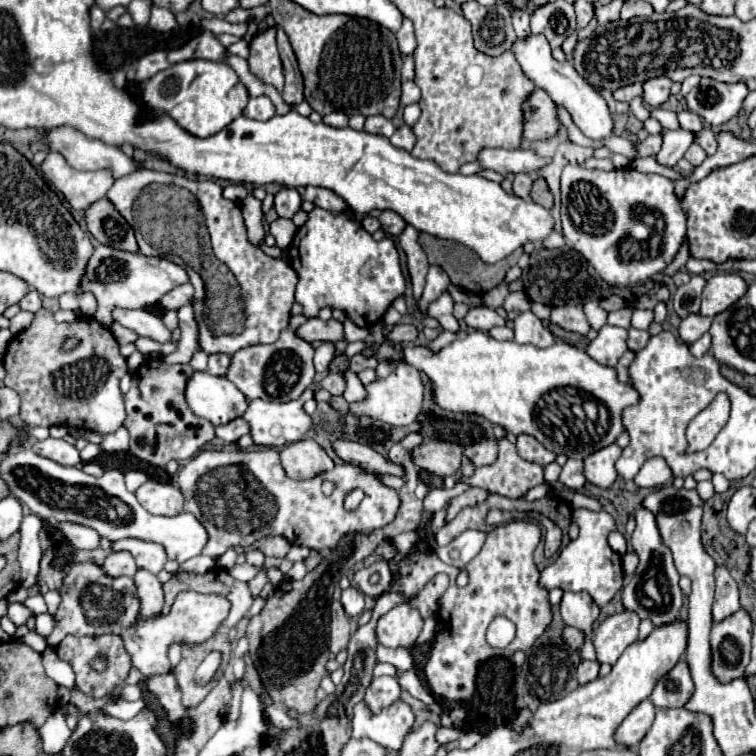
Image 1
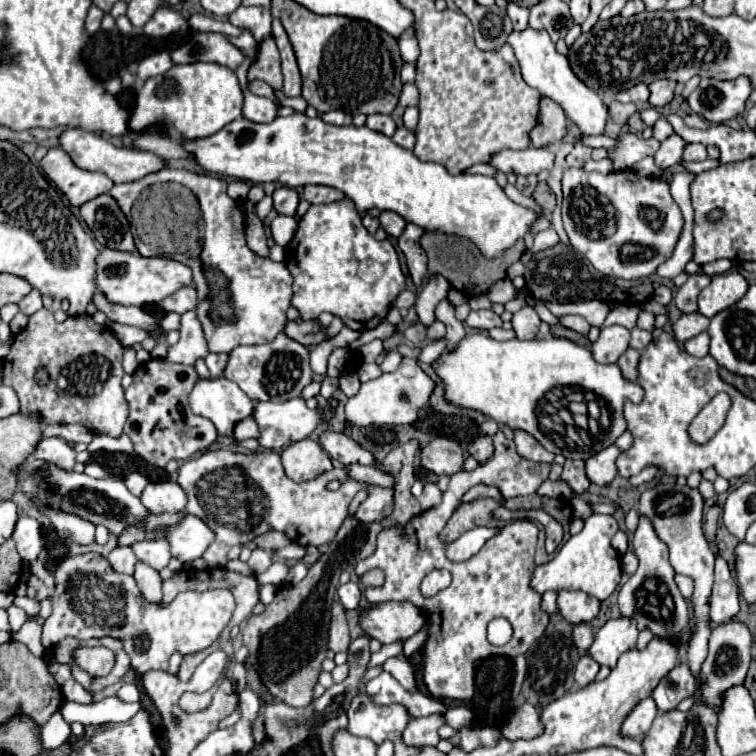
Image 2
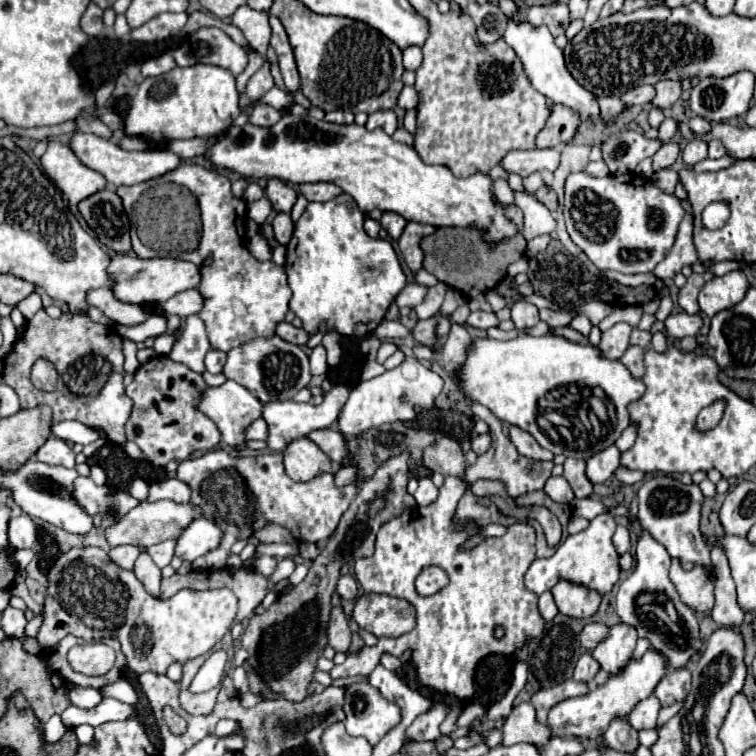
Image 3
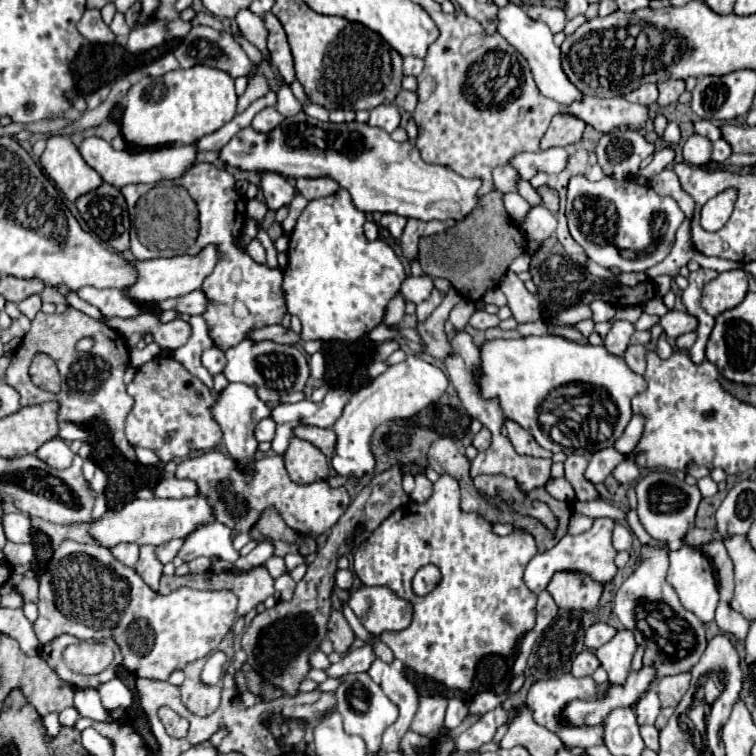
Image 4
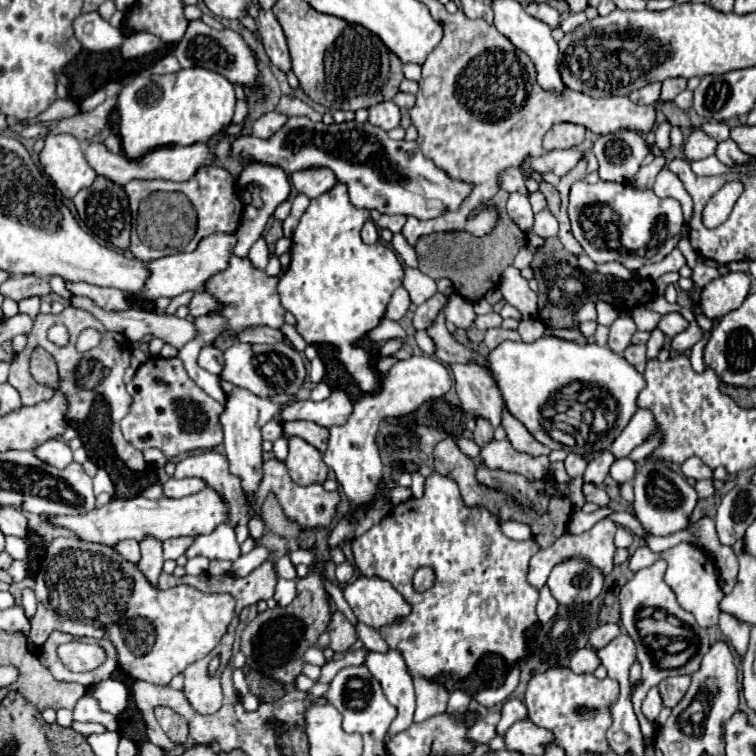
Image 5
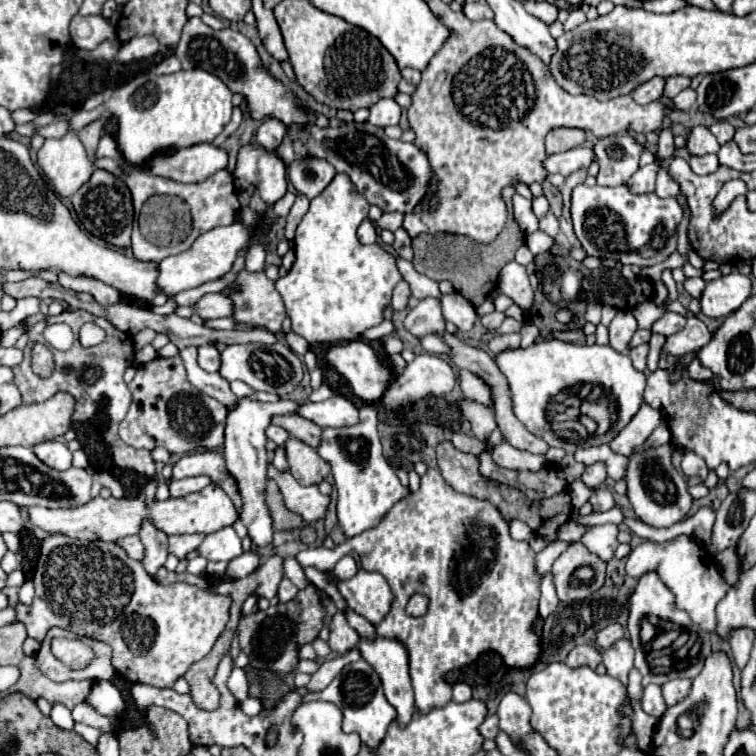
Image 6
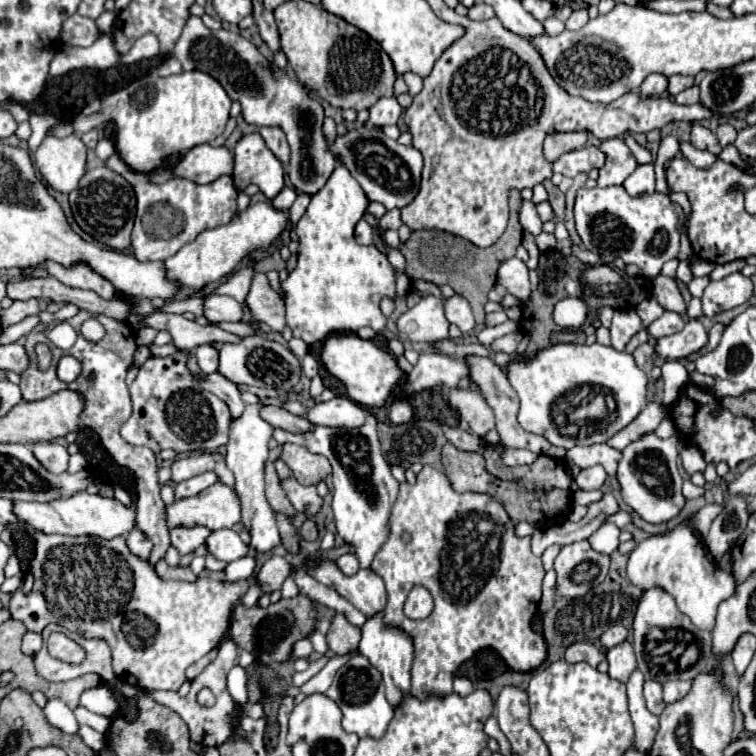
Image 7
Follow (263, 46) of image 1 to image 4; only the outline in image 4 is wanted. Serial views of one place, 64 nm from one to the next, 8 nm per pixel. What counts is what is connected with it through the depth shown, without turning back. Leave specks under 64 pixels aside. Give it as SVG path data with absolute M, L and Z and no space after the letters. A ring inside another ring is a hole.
M264 74L252 76L246 92L238 98L238 114L240 114L242 110L246 110L256 98L262 98L268 90L270 90L270 82L268 82L268 78L266 78Z

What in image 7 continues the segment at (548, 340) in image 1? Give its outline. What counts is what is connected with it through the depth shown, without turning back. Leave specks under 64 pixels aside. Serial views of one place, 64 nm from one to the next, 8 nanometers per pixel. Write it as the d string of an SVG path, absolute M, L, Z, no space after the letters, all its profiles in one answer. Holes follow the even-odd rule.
M516 256L502 262L498 270L498 284L502 284L508 290L508 294L516 296L522 304L530 300L532 290L530 290L530 280L528 280L528 268Z

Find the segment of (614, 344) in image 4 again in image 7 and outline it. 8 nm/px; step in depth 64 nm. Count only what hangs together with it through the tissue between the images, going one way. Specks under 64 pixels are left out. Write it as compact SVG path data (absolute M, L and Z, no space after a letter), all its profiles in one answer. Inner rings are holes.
M616 310L614 318L612 318L612 326L610 326L610 334L612 334L612 348L616 350L624 350L628 340L642 330L642 322L638 318L638 314L634 310Z

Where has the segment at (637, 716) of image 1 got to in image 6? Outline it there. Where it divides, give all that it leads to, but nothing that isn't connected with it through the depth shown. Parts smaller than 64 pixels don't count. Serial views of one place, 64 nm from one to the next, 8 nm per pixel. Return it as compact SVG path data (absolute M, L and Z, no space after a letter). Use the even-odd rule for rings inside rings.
M650 684L644 688L644 696L642 696L642 710L650 716L656 716L660 718L666 710L666 704L664 704L664 698L662 698L662 692L660 692L660 686L656 684Z

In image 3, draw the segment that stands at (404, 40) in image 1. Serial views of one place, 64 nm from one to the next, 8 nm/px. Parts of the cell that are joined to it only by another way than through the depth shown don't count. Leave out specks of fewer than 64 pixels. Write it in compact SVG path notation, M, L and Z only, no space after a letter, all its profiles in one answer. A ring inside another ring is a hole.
M408 46L404 48L404 68L406 70L416 70L422 64L422 52L418 46Z

